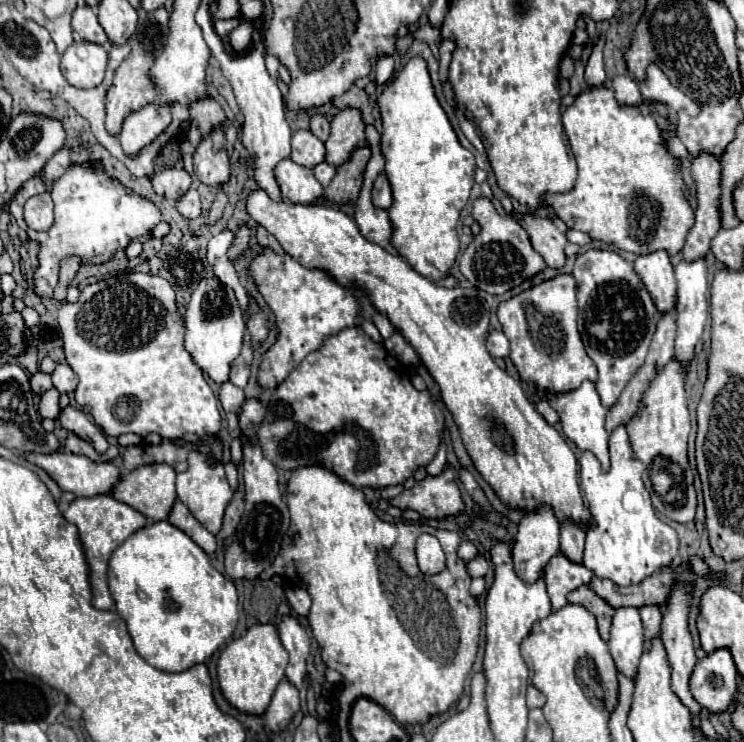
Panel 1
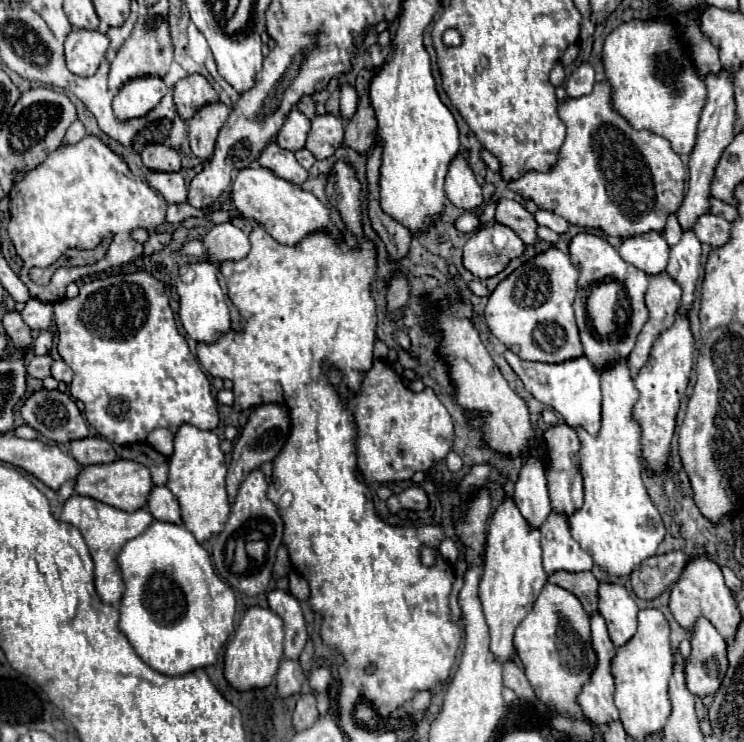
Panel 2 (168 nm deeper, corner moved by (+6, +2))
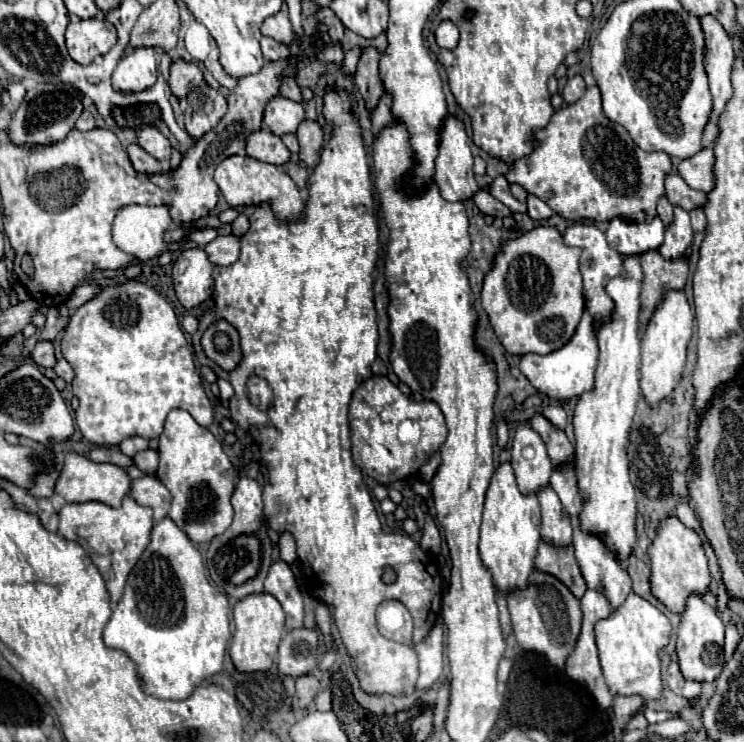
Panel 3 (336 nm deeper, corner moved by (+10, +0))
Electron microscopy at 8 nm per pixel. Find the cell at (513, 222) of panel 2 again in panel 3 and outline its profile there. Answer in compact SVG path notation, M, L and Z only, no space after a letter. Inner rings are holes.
M478 192L474 196L474 202L476 206L480 208L480 212L484 212L486 216L492 216L492 218L506 218L506 216L512 216L512 210L508 206L504 206L502 202L498 202L494 196L490 196L488 192Z

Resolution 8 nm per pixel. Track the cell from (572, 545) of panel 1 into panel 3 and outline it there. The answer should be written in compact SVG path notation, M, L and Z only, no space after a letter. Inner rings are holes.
M536 414L532 420L530 420L530 426L534 432L540 434L540 438L544 440L546 444L546 450L548 450L548 458L552 460L552 466L554 468L560 468L560 466L568 466L572 464L572 456L574 456L574 446L572 442L566 438L564 430L552 426L544 416Z

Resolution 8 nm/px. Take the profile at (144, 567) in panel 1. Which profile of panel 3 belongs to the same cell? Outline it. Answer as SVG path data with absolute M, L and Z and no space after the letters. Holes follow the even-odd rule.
M164 518L154 524L150 544L128 576L124 596L104 628L104 644L108 648L124 650L138 664L138 674L146 692L152 692L156 698L184 700L198 684L220 672L230 638L230 619L228 598L208 582L200 552L184 530L180 530L170 518Z

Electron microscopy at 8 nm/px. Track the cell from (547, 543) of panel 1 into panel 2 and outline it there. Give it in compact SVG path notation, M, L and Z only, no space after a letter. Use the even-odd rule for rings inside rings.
M526 456L514 488L516 506L534 528L540 528L552 510L544 468L546 466L542 458Z

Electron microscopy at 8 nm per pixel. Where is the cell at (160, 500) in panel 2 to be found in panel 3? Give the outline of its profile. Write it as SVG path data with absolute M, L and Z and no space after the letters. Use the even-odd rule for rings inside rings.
M144 476L140 480L132 480L130 496L140 504L154 510L154 520L162 520L168 516L172 496L168 488L156 476Z

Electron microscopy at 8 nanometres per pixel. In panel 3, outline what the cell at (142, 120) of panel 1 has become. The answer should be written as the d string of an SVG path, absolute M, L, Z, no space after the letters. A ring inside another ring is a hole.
M136 48L126 52L112 74L112 88L122 94L142 92L156 84L158 70L152 48Z

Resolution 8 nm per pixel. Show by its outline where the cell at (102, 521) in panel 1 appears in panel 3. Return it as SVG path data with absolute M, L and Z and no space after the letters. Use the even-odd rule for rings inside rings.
M126 496L120 508L110 508L102 502L84 502L84 504L66 504L60 512L60 526L58 534L78 542L96 564L98 572L106 582L106 590L110 594L112 608L124 594L124 584L128 574L132 572L134 564L142 556L144 548L150 540L150 530L154 526L152 510L140 506L132 496Z

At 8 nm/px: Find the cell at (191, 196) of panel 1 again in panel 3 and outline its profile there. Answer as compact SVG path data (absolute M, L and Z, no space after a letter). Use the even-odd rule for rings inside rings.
M130 144L128 146L128 156L130 156L130 162L132 162L132 166L134 166L136 172L154 176L154 174L164 174L168 170L158 160L154 160L148 152L144 152L138 144Z

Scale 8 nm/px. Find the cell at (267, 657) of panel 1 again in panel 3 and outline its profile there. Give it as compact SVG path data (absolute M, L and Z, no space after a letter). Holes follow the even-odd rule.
M256 594L256 596L246 596L244 600L240 600L234 606L234 636L232 636L232 644L230 644L230 658L236 666L238 672L250 674L250 672L268 672L276 652L278 652L278 644L282 640L284 634L284 610L280 606L280 602L274 596L268 594Z

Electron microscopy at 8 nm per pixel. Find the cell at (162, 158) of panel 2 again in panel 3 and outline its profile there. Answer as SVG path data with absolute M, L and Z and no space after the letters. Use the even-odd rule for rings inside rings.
M144 128L144 130L140 130L140 134L138 134L138 146L144 148L158 162L170 160L172 146L170 146L168 138L162 136L162 132L158 132L156 128Z

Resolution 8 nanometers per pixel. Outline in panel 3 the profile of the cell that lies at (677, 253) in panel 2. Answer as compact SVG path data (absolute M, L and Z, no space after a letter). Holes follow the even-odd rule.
M674 208L674 224L666 228L664 244L660 246L660 254L666 260L680 260L686 256L686 250L694 242L694 230L690 226L690 214L682 208Z

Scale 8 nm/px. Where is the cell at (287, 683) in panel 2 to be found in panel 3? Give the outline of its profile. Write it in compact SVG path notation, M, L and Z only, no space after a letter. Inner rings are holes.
M300 628L296 632L288 632L278 648L280 674L290 678L310 674L316 666L316 648L318 648L316 630Z

